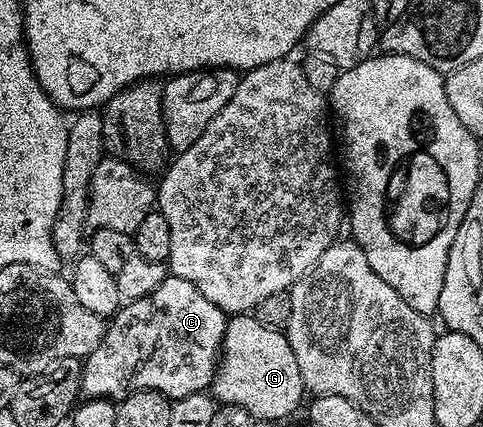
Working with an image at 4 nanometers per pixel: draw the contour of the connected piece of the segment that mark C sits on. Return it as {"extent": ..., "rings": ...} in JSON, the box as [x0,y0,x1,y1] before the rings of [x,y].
{"extent":[80,275,228,403],"rings":[[[169,275],[158,287],[154,287],[154,291],[150,291],[150,295],[142,295],[142,299],[134,299],[134,303],[129,305],[121,304],[120,310],[110,318],[104,331],[102,343],[98,343],[98,347],[94,347],[90,356],[83,358],[80,370],[80,392],[85,398],[106,397],[117,403],[138,391],[158,391],[172,401],[182,399],[186,395],[203,393],[211,386],[212,376],[216,373],[216,367],[220,360],[220,344],[224,342],[224,332],[227,326],[228,317],[225,313],[218,307],[214,307],[214,303],[210,303],[210,299],[206,299],[206,295],[202,295],[202,291],[198,291],[198,287],[194,287],[194,283],[186,283],[186,279],[178,279]]]}

